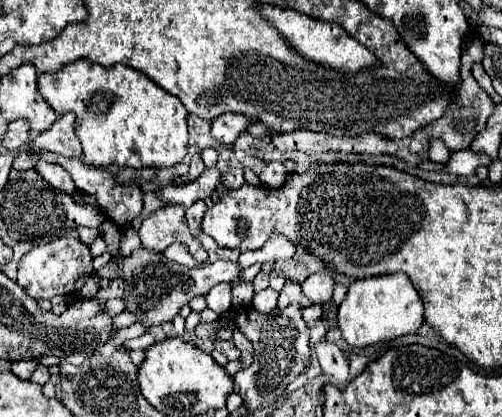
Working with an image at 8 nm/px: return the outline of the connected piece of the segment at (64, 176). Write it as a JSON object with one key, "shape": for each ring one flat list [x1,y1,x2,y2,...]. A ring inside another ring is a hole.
{"shape":[[39,160,35,164,35,170,39,172,39,176,43,176,43,180,47,180,47,184,51,184,51,188,55,188,57,192,67,192,73,194,75,192,75,184,69,176,67,170,63,170,59,164,49,164]]}

